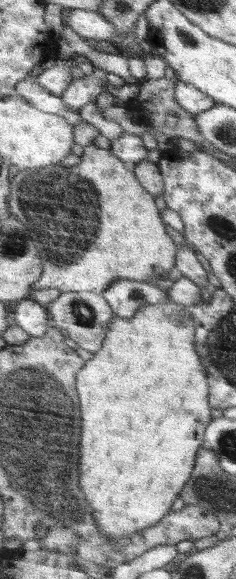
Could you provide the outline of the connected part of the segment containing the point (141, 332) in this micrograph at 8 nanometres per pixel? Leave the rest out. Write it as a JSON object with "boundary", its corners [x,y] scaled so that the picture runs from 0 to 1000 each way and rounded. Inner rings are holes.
{"boundary":[[[733,515],[712,520],[657,523],[606,530],[564,549],[492,546],[466,560],[453,587],[436,603],[403,611],[403,617],[373,625],[360,637],[331,651],[331,674],[352,687],[352,715],[360,715],[360,739],[352,739],[352,843],[369,846],[369,867],[394,870],[398,891],[424,902],[424,910],[483,931],[521,929],[657,908],[678,903],[725,883],[733,870],[771,860],[775,846],[788,846],[792,834],[822,824],[818,812],[839,801],[847,782],[843,770],[860,767],[860,746],[894,727],[894,705],[886,705],[886,667],[877,646],[843,625],[839,563],[822,546],[780,527],[742,522]]]}

